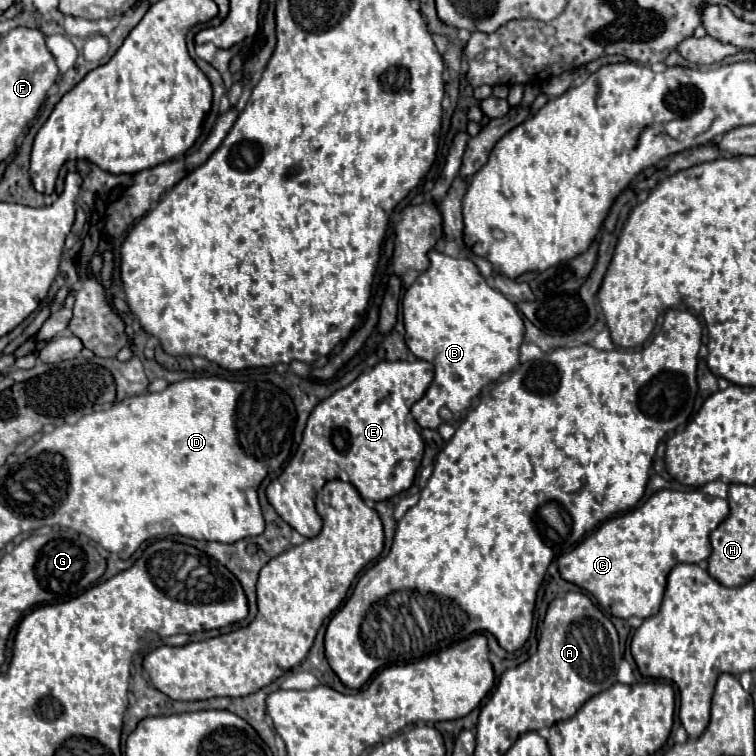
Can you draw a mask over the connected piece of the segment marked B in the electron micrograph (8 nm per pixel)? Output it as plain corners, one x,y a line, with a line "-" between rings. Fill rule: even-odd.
432,250
428,258
428,270
424,270
404,292
402,312
408,348
416,358
434,364
434,382
430,384
426,394
412,406
412,416
422,428
438,428
442,424
438,416
438,410
442,406
448,406
458,418
486,384
498,380
502,374
518,366
518,352
520,344
524,342
524,320
516,306
502,292
486,284
472,260
446,256
436,250

